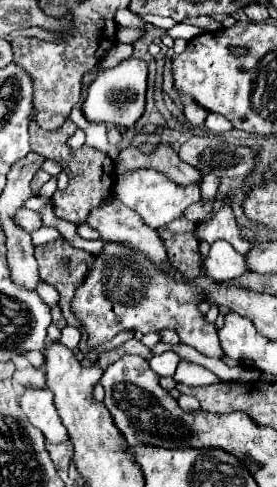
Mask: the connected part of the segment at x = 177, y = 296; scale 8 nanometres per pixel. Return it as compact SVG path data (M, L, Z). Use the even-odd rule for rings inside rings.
M107 244L105 250L95 256L85 282L77 288L71 312L85 328L87 342L93 348L109 342L121 330L147 334L175 328L185 344L197 348L203 356L221 359L225 354L221 350L217 329L213 324L207 324L203 314L197 310L201 300L201 290L189 286L187 282L175 282L167 274L159 272L145 256L117 244Z

